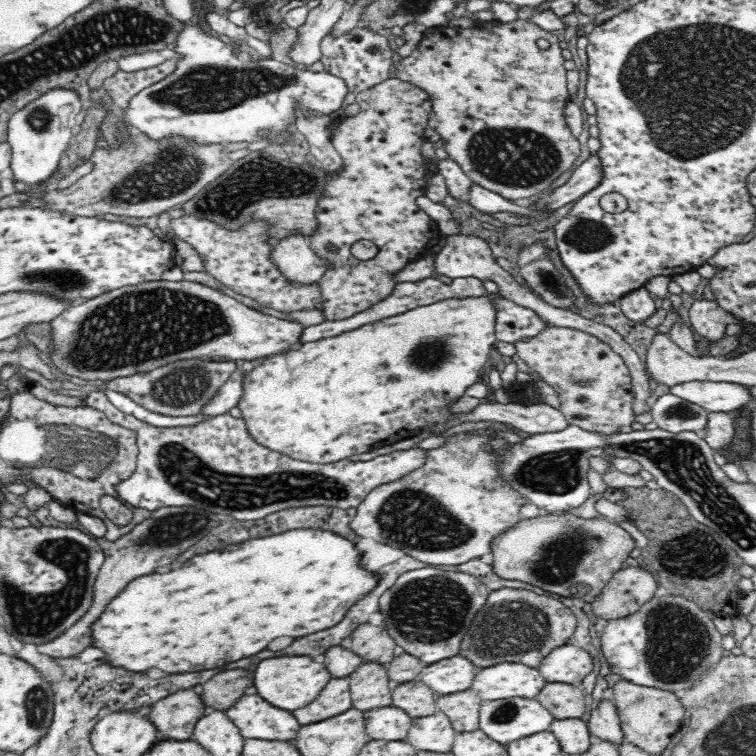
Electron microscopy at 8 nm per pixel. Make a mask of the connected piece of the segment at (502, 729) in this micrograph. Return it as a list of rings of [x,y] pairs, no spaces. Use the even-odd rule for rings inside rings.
[[[535,698],[481,701],[479,729],[492,740],[508,745],[536,732],[548,731],[554,719]]]

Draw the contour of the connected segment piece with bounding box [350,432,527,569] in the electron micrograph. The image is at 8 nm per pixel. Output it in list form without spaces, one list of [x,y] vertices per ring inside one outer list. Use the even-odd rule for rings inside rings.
[[[472,432],[447,438],[444,446],[426,450],[426,462],[422,468],[368,492],[364,502],[356,506],[356,515],[351,518],[350,527],[358,536],[388,544],[433,566],[448,564],[443,567],[455,569],[469,560],[490,554],[492,540],[520,521],[520,508],[527,502],[524,496],[503,482],[497,471],[499,454],[508,445],[504,439],[480,437],[472,435]]]

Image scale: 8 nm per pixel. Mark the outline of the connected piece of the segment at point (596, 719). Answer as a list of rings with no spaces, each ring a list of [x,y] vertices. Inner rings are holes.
[[[609,694],[602,701],[594,704],[587,724],[589,732],[598,736],[600,740],[608,740],[620,745],[624,739],[621,720]]]

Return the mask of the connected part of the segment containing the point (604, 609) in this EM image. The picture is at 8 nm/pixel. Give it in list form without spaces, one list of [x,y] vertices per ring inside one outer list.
[[[624,566],[612,576],[591,602],[593,613],[604,620],[616,620],[638,612],[658,588],[655,577],[642,567]]]

